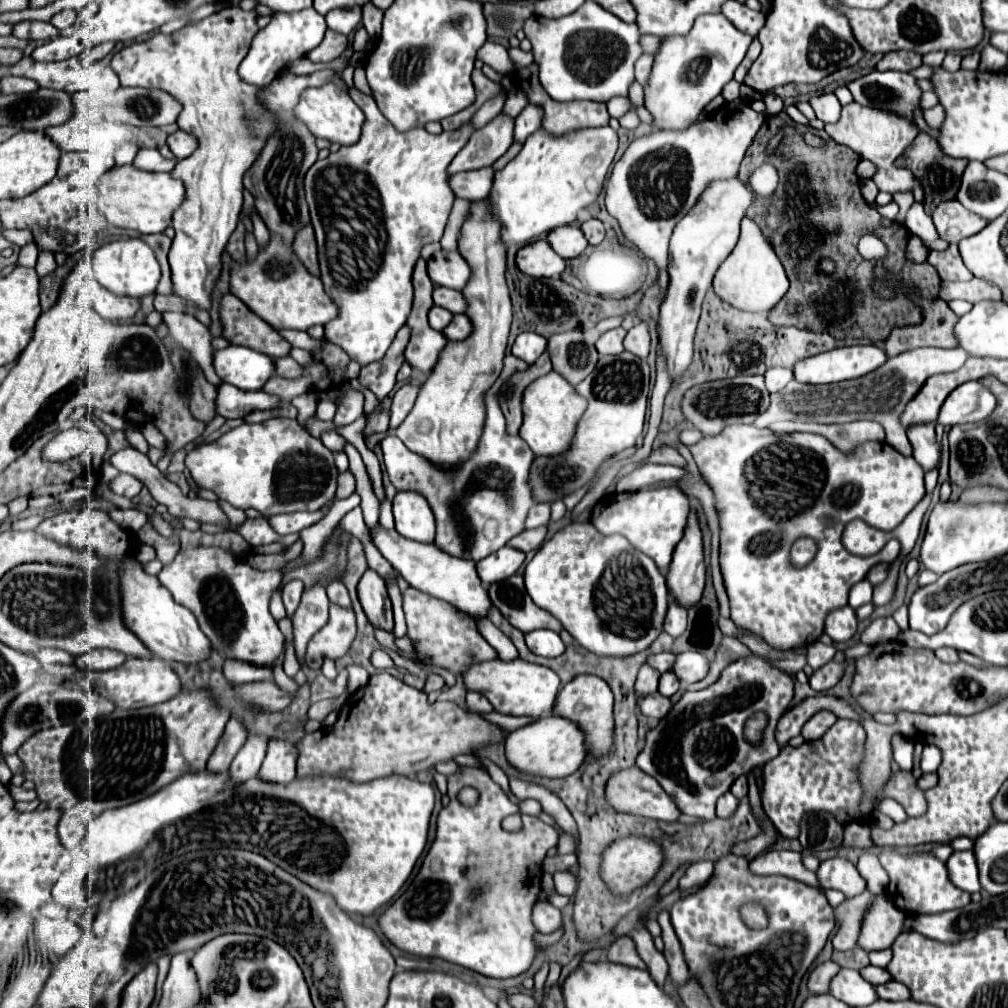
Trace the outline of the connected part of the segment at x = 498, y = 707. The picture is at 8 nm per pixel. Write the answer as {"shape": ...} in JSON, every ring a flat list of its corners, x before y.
{"shape":[[490,660,482,664,474,664,474,668,466,668,466,674,462,674,466,690,482,692,496,712,508,714,508,716,532,716,540,718,544,714,552,712,554,700,558,690,562,688,562,682,556,672,552,672,546,666,530,664,524,660]]}

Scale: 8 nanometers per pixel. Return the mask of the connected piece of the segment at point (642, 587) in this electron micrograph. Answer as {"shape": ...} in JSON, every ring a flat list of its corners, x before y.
{"shape":[[572,522,558,530,524,570,524,582,530,598,536,606,554,614,572,638,594,654,600,656,626,656,648,648,662,632,662,622,668,608,666,578,656,568,654,560,638,552,624,536,600,534,592,522]]}

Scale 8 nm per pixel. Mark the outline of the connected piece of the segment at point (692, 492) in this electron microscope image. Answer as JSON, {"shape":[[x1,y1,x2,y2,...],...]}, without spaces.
{"shape":[[678,444,676,450,684,456,686,460,686,476,680,478,676,482,676,488,682,488,682,492,686,492,686,496,692,496,692,498,698,498,702,508,704,508,704,514,706,514,706,522,708,522,708,528,710,530,718,530,718,518,716,518,716,510,714,510,714,496,708,488,708,484,702,480,694,460,692,460,692,454,690,450,684,446,684,444]]}

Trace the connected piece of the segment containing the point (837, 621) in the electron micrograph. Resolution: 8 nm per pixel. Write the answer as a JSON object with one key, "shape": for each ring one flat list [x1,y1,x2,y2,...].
{"shape":[[844,606,840,610,834,610,826,618,826,634,834,642,848,642,858,628,858,618,850,606]]}

